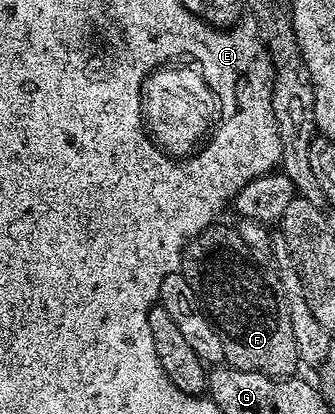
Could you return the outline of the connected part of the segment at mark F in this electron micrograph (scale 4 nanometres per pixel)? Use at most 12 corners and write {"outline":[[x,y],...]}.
{"outline":[[215,222],[184,259],[230,368],[289,378],[292,311],[236,227]]}

